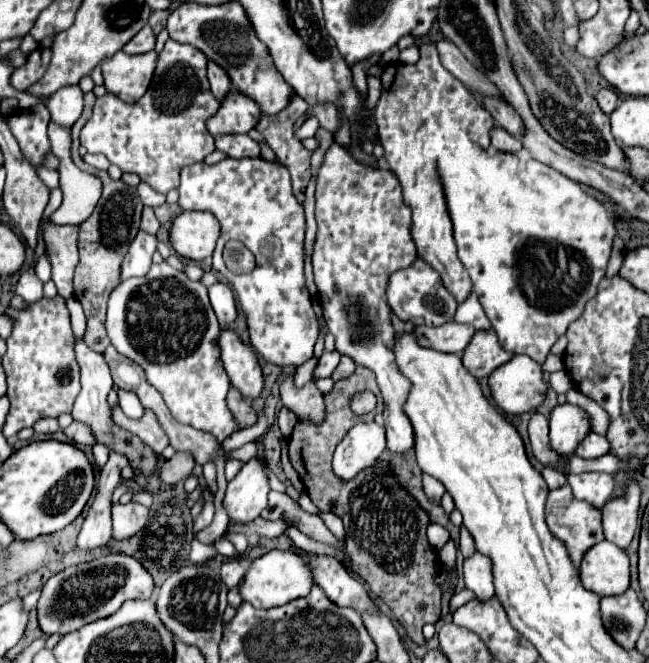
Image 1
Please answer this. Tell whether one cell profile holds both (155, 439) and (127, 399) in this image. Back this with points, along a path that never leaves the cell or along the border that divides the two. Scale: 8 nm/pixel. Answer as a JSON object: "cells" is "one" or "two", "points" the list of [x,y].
{"cells":"two","points":[[118,403],[120,404],[120,407],[123,409],[125,416],[128,416],[132,419],[142,418],[144,414],[144,409]]}

